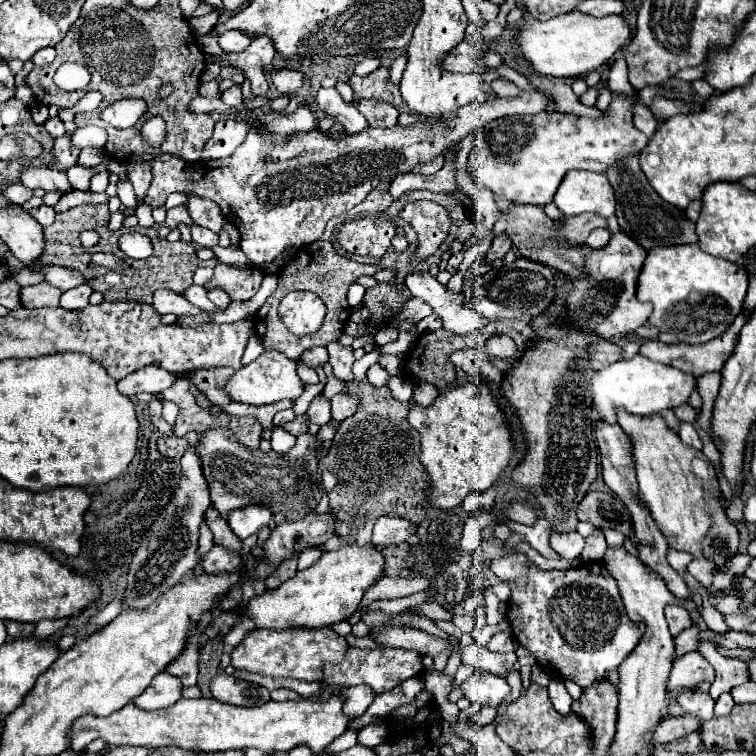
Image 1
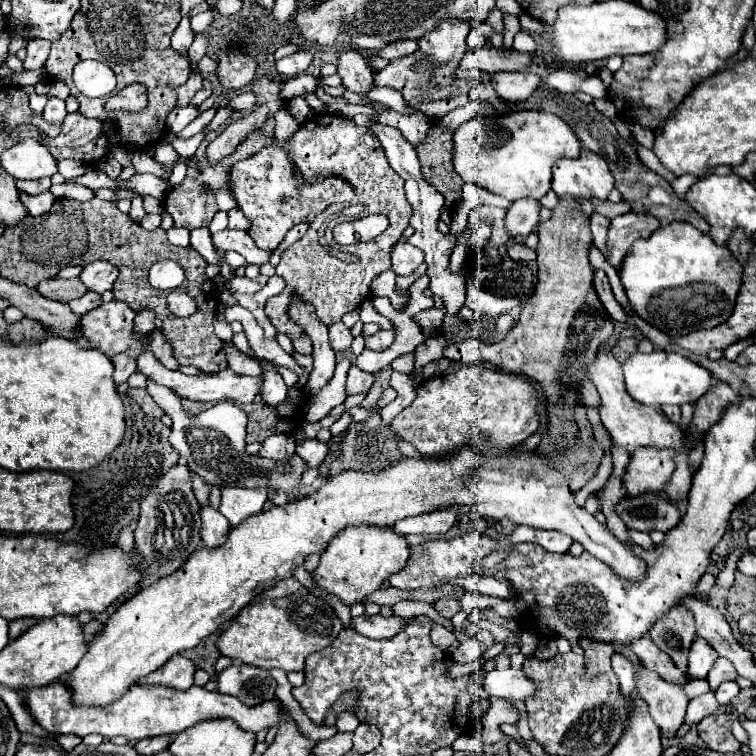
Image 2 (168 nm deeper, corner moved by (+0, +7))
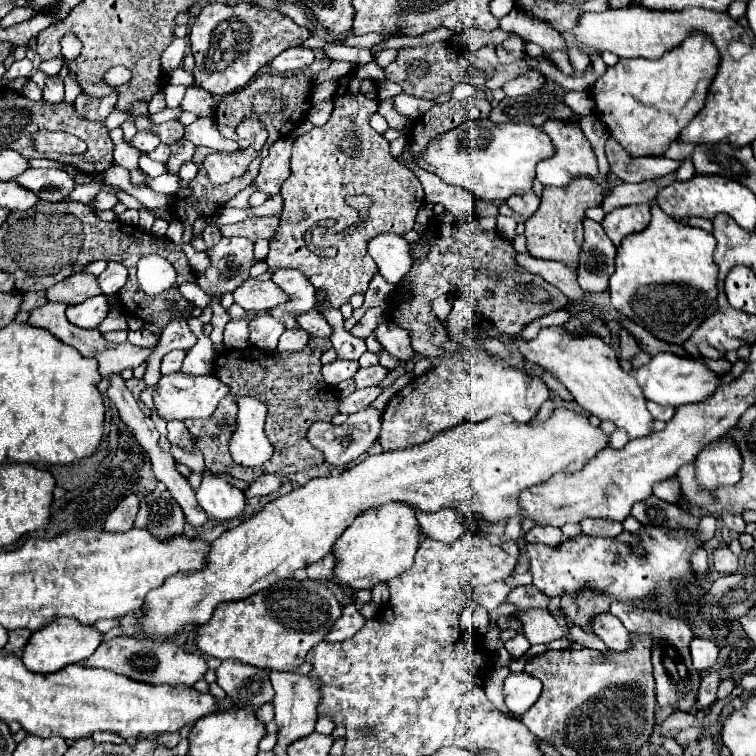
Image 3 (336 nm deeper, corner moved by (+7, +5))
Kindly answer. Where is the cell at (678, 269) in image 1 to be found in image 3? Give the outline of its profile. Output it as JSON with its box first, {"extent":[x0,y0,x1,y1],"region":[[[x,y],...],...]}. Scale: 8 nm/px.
{"extent":[609,202,717,346],"region":[[[651,202],[651,224],[637,232],[629,234],[621,246],[617,248],[617,260],[615,260],[615,274],[609,280],[609,292],[611,292],[611,304],[617,312],[625,314],[631,322],[643,326],[649,330],[655,338],[681,346],[689,340],[693,330],[699,328],[703,320],[707,320],[717,310],[717,266],[713,262],[713,250],[715,250],[715,238],[693,226],[685,226],[673,218],[669,218],[657,202]]]}

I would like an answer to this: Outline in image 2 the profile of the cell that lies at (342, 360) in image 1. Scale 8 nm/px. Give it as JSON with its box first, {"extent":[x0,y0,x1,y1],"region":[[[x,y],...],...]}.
{"extent":[328,322,352,354],"region":[[[342,322],[332,324],[328,330],[330,330],[330,344],[332,344],[334,352],[336,354],[346,354],[350,350],[350,344],[352,344],[350,330]]]}

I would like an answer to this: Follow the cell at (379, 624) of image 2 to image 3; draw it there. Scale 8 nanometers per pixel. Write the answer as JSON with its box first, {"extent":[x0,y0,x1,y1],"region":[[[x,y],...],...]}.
{"extent":[325,602,365,642],"region":[[[349,602],[343,606],[341,616],[335,620],[333,628],[329,630],[329,636],[325,636],[327,642],[341,642],[341,640],[349,640],[355,632],[359,632],[365,624],[365,618],[357,612],[355,604]]]}

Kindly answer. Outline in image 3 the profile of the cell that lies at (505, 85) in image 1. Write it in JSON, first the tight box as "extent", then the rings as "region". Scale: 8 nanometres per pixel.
{"extent":[503,70,547,98],"region":[[[529,70],[527,74],[521,74],[515,80],[507,82],[503,90],[505,90],[505,94],[509,98],[517,98],[517,96],[523,96],[523,94],[531,94],[531,92],[543,88],[543,86],[547,86],[543,76],[539,72],[535,72],[535,70]]]}

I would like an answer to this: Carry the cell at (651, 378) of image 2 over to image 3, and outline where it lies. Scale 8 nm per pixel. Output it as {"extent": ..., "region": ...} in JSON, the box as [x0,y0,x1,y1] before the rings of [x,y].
{"extent":[635,352,721,408],"region":[[[673,352],[655,354],[647,366],[641,366],[639,370],[635,370],[635,378],[643,390],[645,400],[657,402],[661,406],[673,406],[673,408],[681,404],[689,404],[689,402],[707,400],[721,384],[721,376],[709,370],[703,362],[685,358],[685,356],[677,356]]]}

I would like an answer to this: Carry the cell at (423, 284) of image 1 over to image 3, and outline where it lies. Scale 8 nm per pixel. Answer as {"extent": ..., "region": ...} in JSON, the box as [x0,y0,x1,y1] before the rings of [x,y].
{"extent":[367,234,411,284],"region":[[[381,234],[369,240],[367,250],[371,258],[375,260],[379,274],[389,284],[399,284],[401,276],[405,276],[411,270],[411,256],[409,256],[409,244],[403,236],[397,234]]]}

